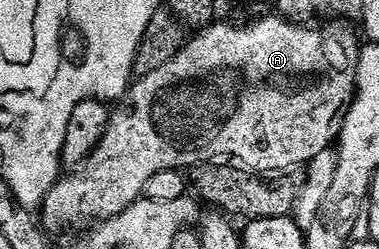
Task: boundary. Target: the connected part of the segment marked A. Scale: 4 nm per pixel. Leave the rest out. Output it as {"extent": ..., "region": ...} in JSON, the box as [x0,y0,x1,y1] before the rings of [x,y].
{"extent":[41,16,361,232],"region":[[[282,16],[274,17],[259,18],[256,22],[249,23],[248,26],[230,26],[227,22],[216,21],[210,26],[202,27],[196,33],[199,35],[189,39],[188,42],[186,39],[180,45],[179,51],[165,64],[161,64],[161,68],[157,68],[157,72],[149,72],[136,77],[130,83],[125,97],[114,107],[116,110],[110,111],[105,132],[101,136],[101,140],[95,145],[94,150],[91,151],[90,156],[78,168],[67,172],[71,174],[64,173],[55,183],[53,189],[45,196],[41,207],[42,229],[47,232],[50,230],[67,230],[70,226],[81,225],[82,222],[87,222],[86,224],[97,223],[105,218],[117,216],[125,208],[139,201],[143,192],[143,185],[153,176],[157,176],[157,172],[165,172],[166,170],[183,172],[188,168],[198,168],[204,164],[214,163],[216,160],[234,160],[240,167],[255,166],[257,172],[274,175],[276,172],[283,172],[287,168],[294,168],[296,163],[306,167],[307,163],[313,160],[313,156],[317,156],[317,152],[328,150],[337,130],[337,119],[346,111],[351,99],[355,96],[355,73],[359,67],[361,41],[359,42],[358,36],[347,27],[350,25],[343,20],[327,20],[319,24],[323,26],[315,26],[316,24],[289,22]]]}

